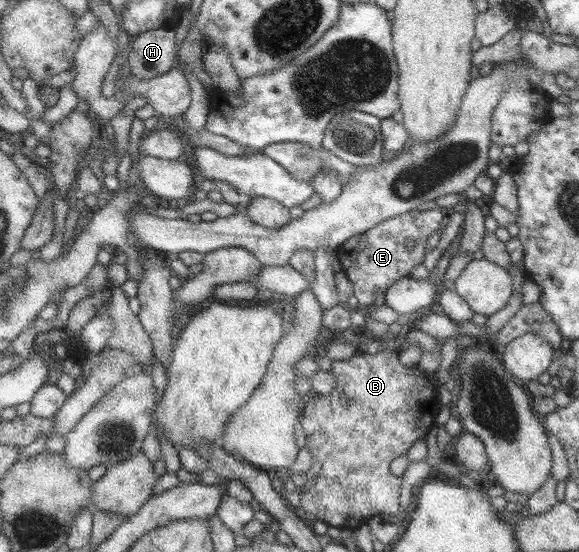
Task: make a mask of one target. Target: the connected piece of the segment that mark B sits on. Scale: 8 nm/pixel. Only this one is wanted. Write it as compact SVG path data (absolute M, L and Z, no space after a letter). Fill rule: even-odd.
M393 347L374 354L357 351L347 360L333 359L328 371L335 379L335 388L329 394L308 397L298 416L299 426L305 434L304 446L311 454L313 465L311 472L290 475L297 488L305 486L306 479L312 478L311 486L298 494L299 507L327 525L349 530L354 530L369 517L401 517L406 512L398 502L401 482L387 468L393 458L405 454L413 443L425 438L428 430L434 430L435 416L440 407L437 388L429 382L427 372L399 364ZM341 398L345 398L347 404L341 404Z

